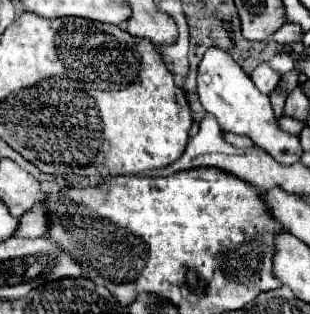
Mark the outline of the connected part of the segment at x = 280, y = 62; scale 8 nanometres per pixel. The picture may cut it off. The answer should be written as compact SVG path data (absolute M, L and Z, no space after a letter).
M278 53L278 55L270 61L270 67L276 69L276 71L280 71L280 73L288 73L288 71L294 69L294 61L292 61L286 53Z

